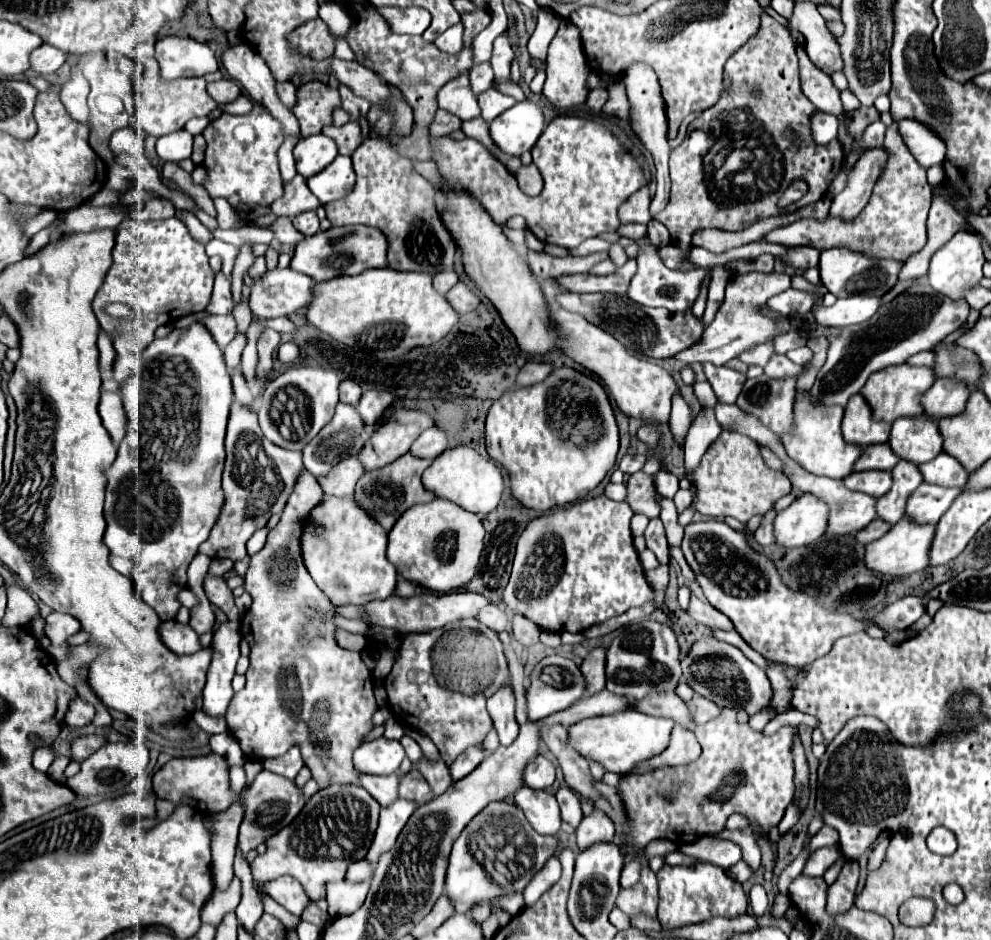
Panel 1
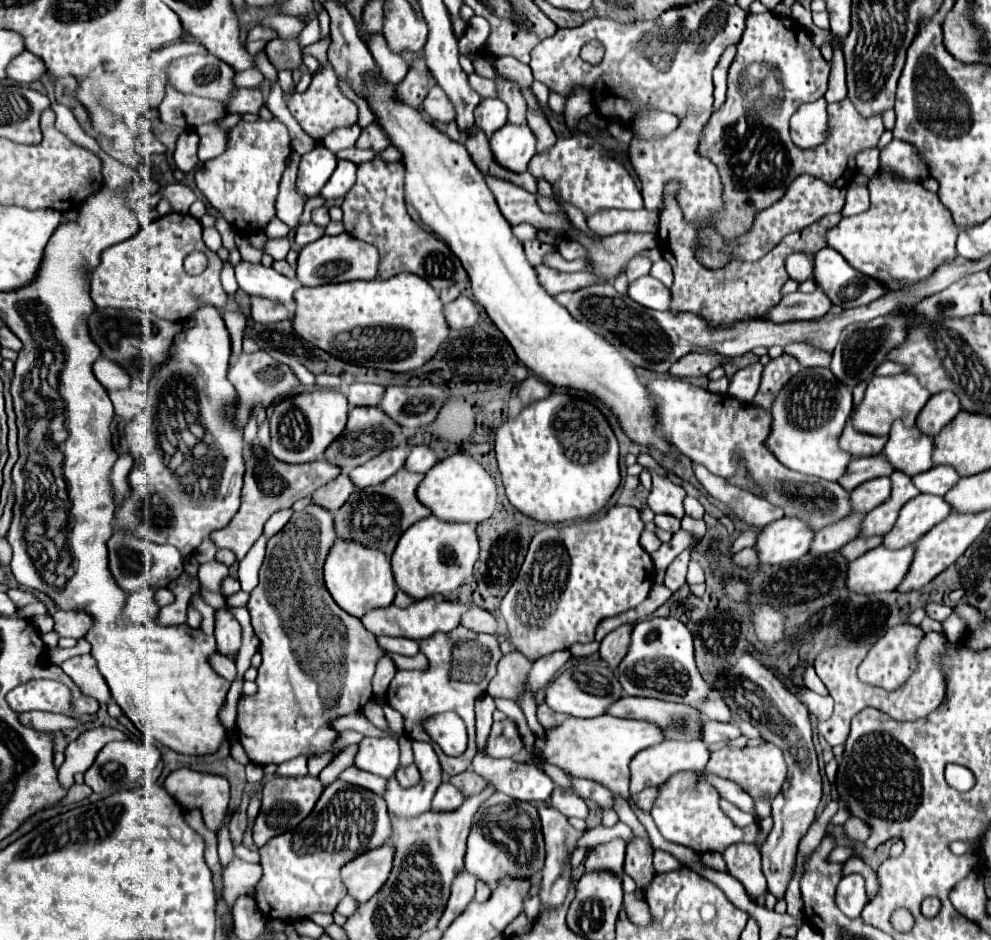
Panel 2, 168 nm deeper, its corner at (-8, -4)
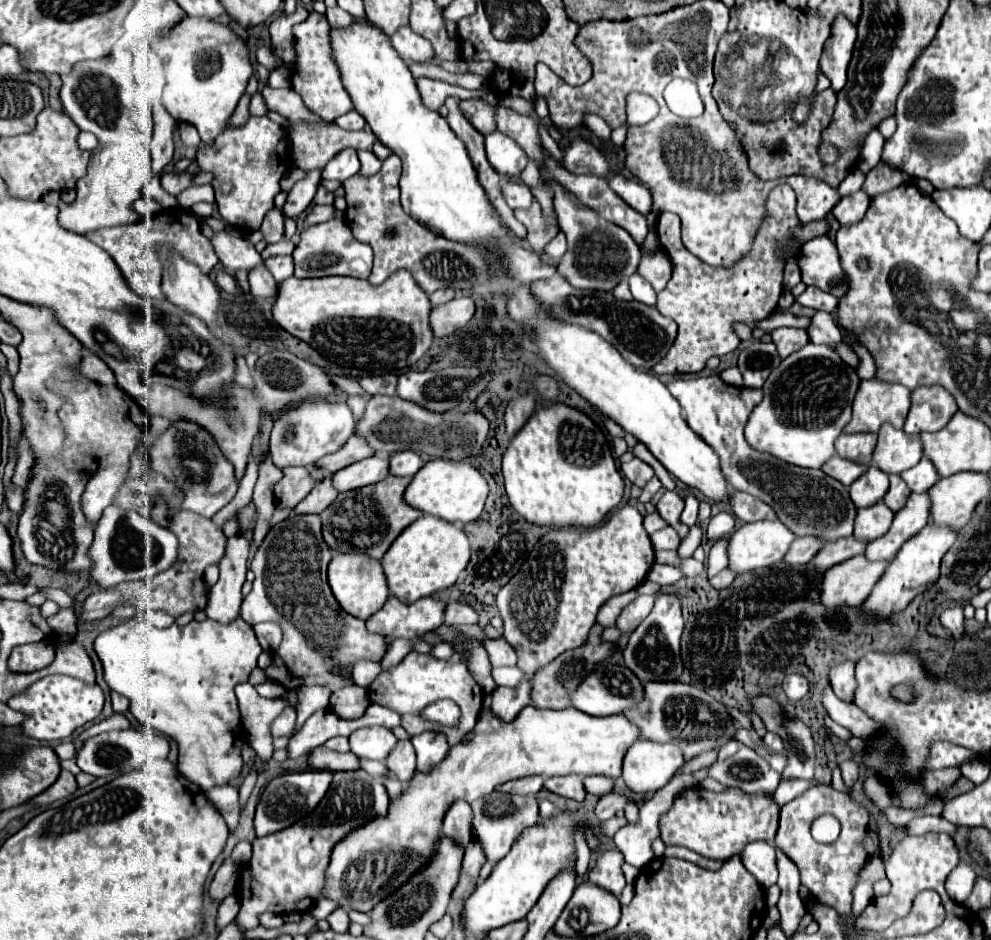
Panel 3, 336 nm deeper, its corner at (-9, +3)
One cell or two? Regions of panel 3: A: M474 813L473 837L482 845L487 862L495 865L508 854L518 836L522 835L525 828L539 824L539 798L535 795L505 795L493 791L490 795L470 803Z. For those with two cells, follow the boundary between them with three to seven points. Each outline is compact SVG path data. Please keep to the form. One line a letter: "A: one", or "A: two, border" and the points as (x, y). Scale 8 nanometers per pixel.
A: one

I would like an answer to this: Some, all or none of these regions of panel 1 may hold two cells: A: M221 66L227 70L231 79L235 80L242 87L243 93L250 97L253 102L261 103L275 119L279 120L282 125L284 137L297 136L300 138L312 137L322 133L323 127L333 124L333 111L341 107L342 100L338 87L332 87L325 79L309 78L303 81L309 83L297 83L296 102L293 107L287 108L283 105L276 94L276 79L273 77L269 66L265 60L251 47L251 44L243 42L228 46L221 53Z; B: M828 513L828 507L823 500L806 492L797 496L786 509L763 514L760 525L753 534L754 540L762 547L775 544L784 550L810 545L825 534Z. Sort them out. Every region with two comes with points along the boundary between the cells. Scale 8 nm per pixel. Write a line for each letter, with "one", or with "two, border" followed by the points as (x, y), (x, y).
A: two, border (289, 108), (288, 110), (296, 119), (299, 136)
B: two, border (776, 512), (772, 521), (774, 543)

